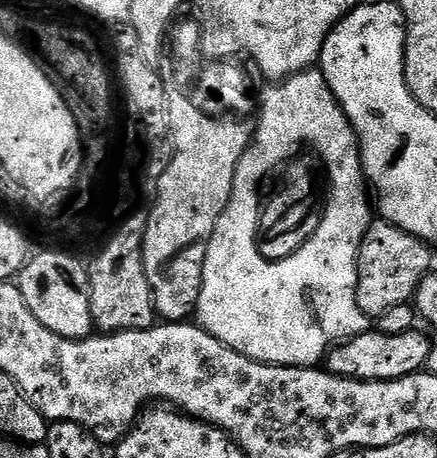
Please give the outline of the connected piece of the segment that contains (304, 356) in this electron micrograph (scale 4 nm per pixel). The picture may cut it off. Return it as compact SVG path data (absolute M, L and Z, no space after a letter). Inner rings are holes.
M321 69L302 70L291 78L267 86L270 87L260 94L260 109L257 111L259 114L253 139L236 164L230 199L205 243L204 280L200 288L196 318L202 329L216 336L216 340L228 344L228 348L252 360L266 362L270 366L314 368L338 343L360 336L368 328L366 314L360 312L360 304L356 304L356 284L360 244L372 221L372 198L368 193L366 176L362 172L358 137L354 135L352 124L346 119L336 96L330 91L330 85L326 83ZM298 142L314 142L314 146L326 154L326 162L330 162L330 174L334 174L334 186L338 186L338 190L334 190L334 206L330 206L330 214L326 214L322 230L314 234L314 242L310 242L310 246L306 246L298 258L290 258L290 262L282 262L282 266L266 266L266 262L254 254L254 206L258 206L254 190L258 190L258 174L266 174L274 162L286 162L286 154L290 154Z

